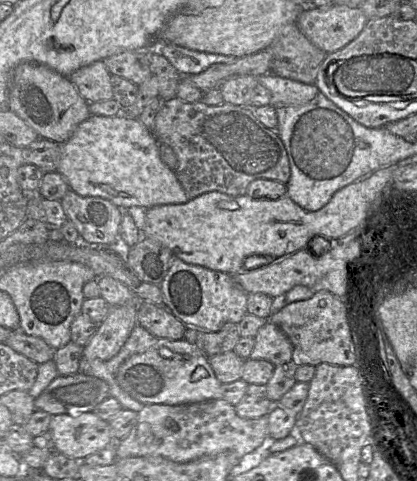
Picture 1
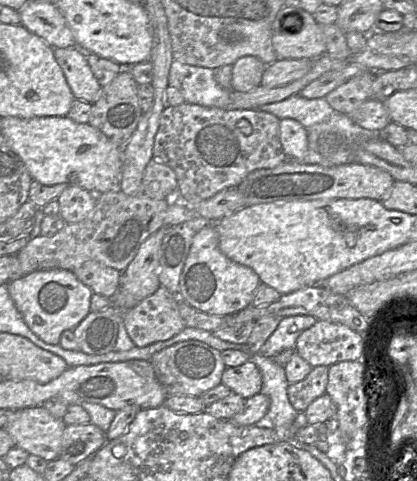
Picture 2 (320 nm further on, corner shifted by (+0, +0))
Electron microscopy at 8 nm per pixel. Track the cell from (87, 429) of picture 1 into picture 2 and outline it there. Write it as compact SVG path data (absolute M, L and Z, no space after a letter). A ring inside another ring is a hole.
M37 406L14 411L4 428L14 440L15 447L49 462L60 456L65 427L62 419L52 416L43 406Z

